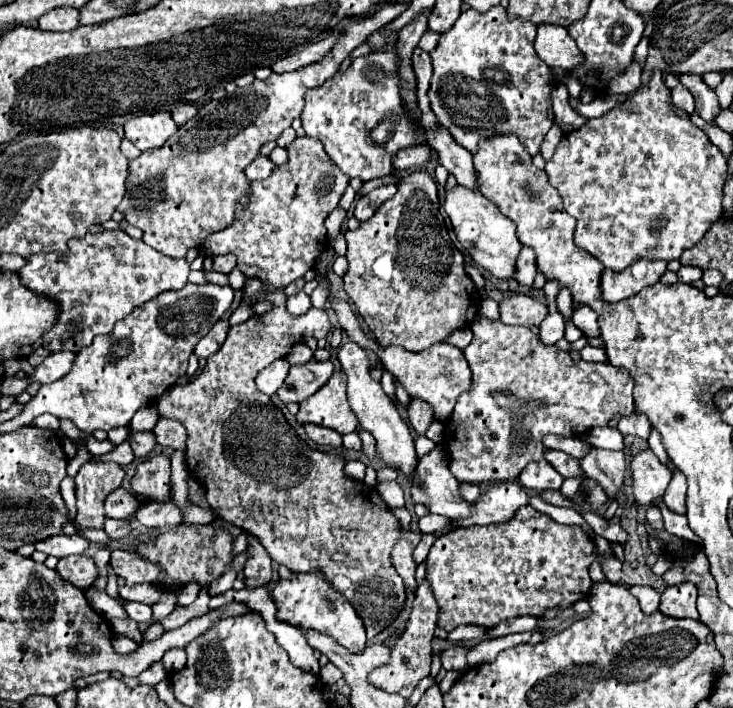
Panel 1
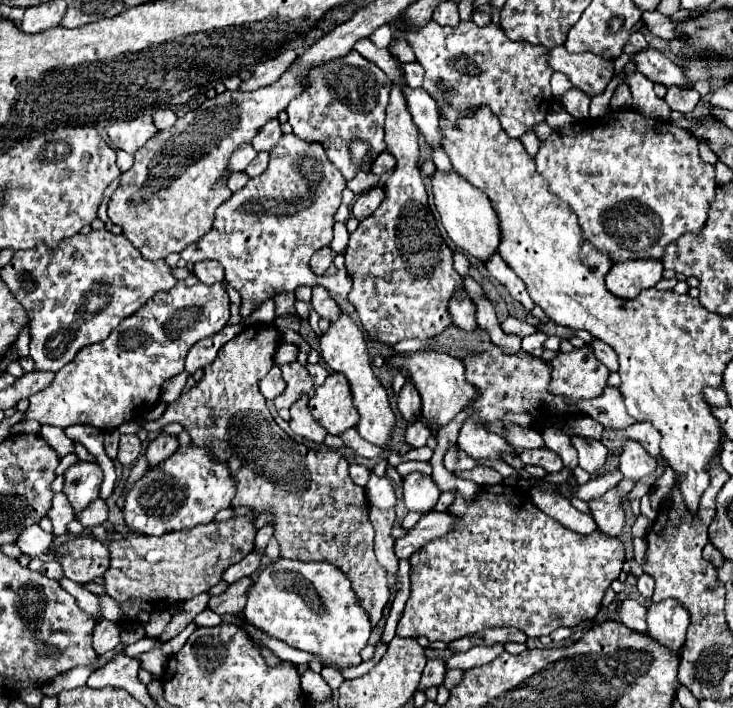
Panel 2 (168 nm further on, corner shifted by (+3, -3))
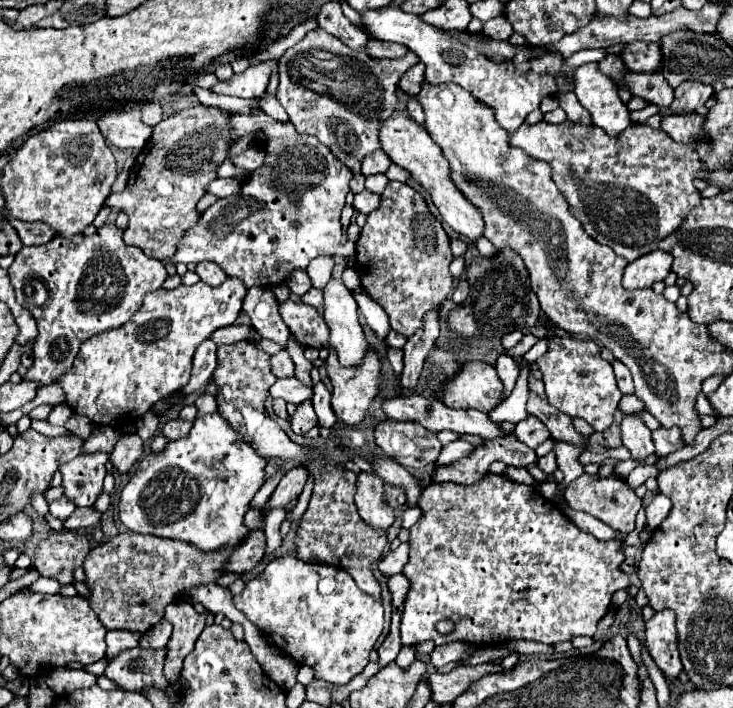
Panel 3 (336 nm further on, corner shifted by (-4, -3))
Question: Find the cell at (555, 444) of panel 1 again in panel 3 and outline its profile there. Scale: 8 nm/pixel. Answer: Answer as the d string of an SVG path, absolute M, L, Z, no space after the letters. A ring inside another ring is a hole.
M410 394L410 396L400 396L400 398L392 398L384 404L384 412L388 418L394 420L410 420L410 422L418 422L424 428L428 428L430 432L442 432L442 430L452 430L458 434L478 434L484 440L492 440L498 436L510 436L516 438L516 432L504 432L500 422L490 420L490 416L486 412L474 412L474 410L454 410L454 408L446 408L442 402L438 402L434 396L420 396L420 394Z

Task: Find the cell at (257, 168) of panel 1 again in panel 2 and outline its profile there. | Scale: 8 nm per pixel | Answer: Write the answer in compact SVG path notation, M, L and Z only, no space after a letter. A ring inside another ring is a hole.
M235 172L235 174L231 174L229 180L227 180L227 188L229 188L231 192L237 192L237 190L241 190L241 188L247 184L247 180L249 180L249 176L247 176L245 172Z

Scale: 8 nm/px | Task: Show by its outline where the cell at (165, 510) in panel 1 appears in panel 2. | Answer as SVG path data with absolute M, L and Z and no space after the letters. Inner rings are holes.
M189 444L179 448L167 462L149 468L125 494L123 520L135 534L161 536L165 532L189 530L197 524L209 524L215 514L229 508L237 492L237 482L227 462L211 458L207 448Z

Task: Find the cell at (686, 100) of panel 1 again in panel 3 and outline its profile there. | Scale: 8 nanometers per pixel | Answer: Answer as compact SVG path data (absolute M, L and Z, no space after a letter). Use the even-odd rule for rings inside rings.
M682 82L676 90L674 90L674 102L670 106L670 110L674 114L678 112L696 112L698 108L702 108L706 104L706 100L714 94L712 86L700 84L700 82Z

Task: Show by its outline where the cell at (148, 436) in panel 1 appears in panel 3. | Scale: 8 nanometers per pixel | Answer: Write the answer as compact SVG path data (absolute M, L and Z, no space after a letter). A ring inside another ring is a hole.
M122 434L110 460L118 472L128 472L144 454L144 440L138 434Z

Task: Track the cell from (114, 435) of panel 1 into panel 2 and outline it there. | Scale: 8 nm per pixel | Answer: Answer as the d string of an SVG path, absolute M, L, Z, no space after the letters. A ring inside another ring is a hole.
M117 429L106 432L104 435L104 447L107 456L115 460L117 457L120 434Z

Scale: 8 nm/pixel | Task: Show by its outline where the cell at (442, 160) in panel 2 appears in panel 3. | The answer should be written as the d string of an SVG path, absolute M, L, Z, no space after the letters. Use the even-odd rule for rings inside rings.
M411 97L409 99L406 109L412 119L414 119L417 123L420 125L425 124L425 113L415 97Z

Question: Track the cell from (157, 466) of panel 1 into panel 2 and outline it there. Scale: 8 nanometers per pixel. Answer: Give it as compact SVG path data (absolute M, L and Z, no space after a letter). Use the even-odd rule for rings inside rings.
M159 434L147 448L147 458L149 458L149 466L157 466L161 462L165 462L175 450L179 448L179 440L177 436L171 434Z

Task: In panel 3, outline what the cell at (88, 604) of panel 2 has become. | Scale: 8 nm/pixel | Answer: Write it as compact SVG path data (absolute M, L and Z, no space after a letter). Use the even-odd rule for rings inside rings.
M40 578L38 582L34 582L30 586L34 592L42 592L42 594L58 594L62 590L62 584L58 584L58 580L50 580L50 578Z

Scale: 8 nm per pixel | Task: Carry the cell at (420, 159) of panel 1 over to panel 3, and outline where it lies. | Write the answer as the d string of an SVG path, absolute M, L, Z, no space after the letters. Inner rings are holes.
M376 150L372 156L366 156L366 160L361 164L361 172L364 176L374 174L385 174L386 170L390 168L390 160L382 150Z

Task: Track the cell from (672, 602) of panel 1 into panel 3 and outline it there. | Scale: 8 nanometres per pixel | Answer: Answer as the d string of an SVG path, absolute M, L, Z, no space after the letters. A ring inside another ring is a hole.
M660 610L646 622L646 644L654 662L666 674L666 678L670 682L678 680L678 674L682 672L682 662L678 652L674 612Z

